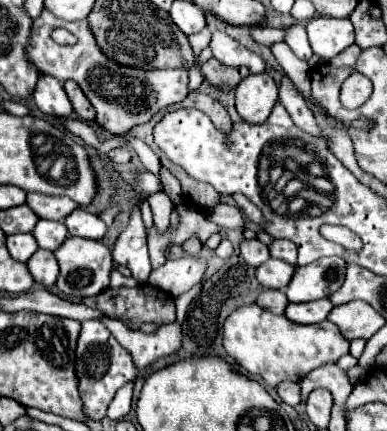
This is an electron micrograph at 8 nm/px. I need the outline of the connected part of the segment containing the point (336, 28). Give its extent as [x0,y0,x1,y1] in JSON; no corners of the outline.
[306,18,354,60]

